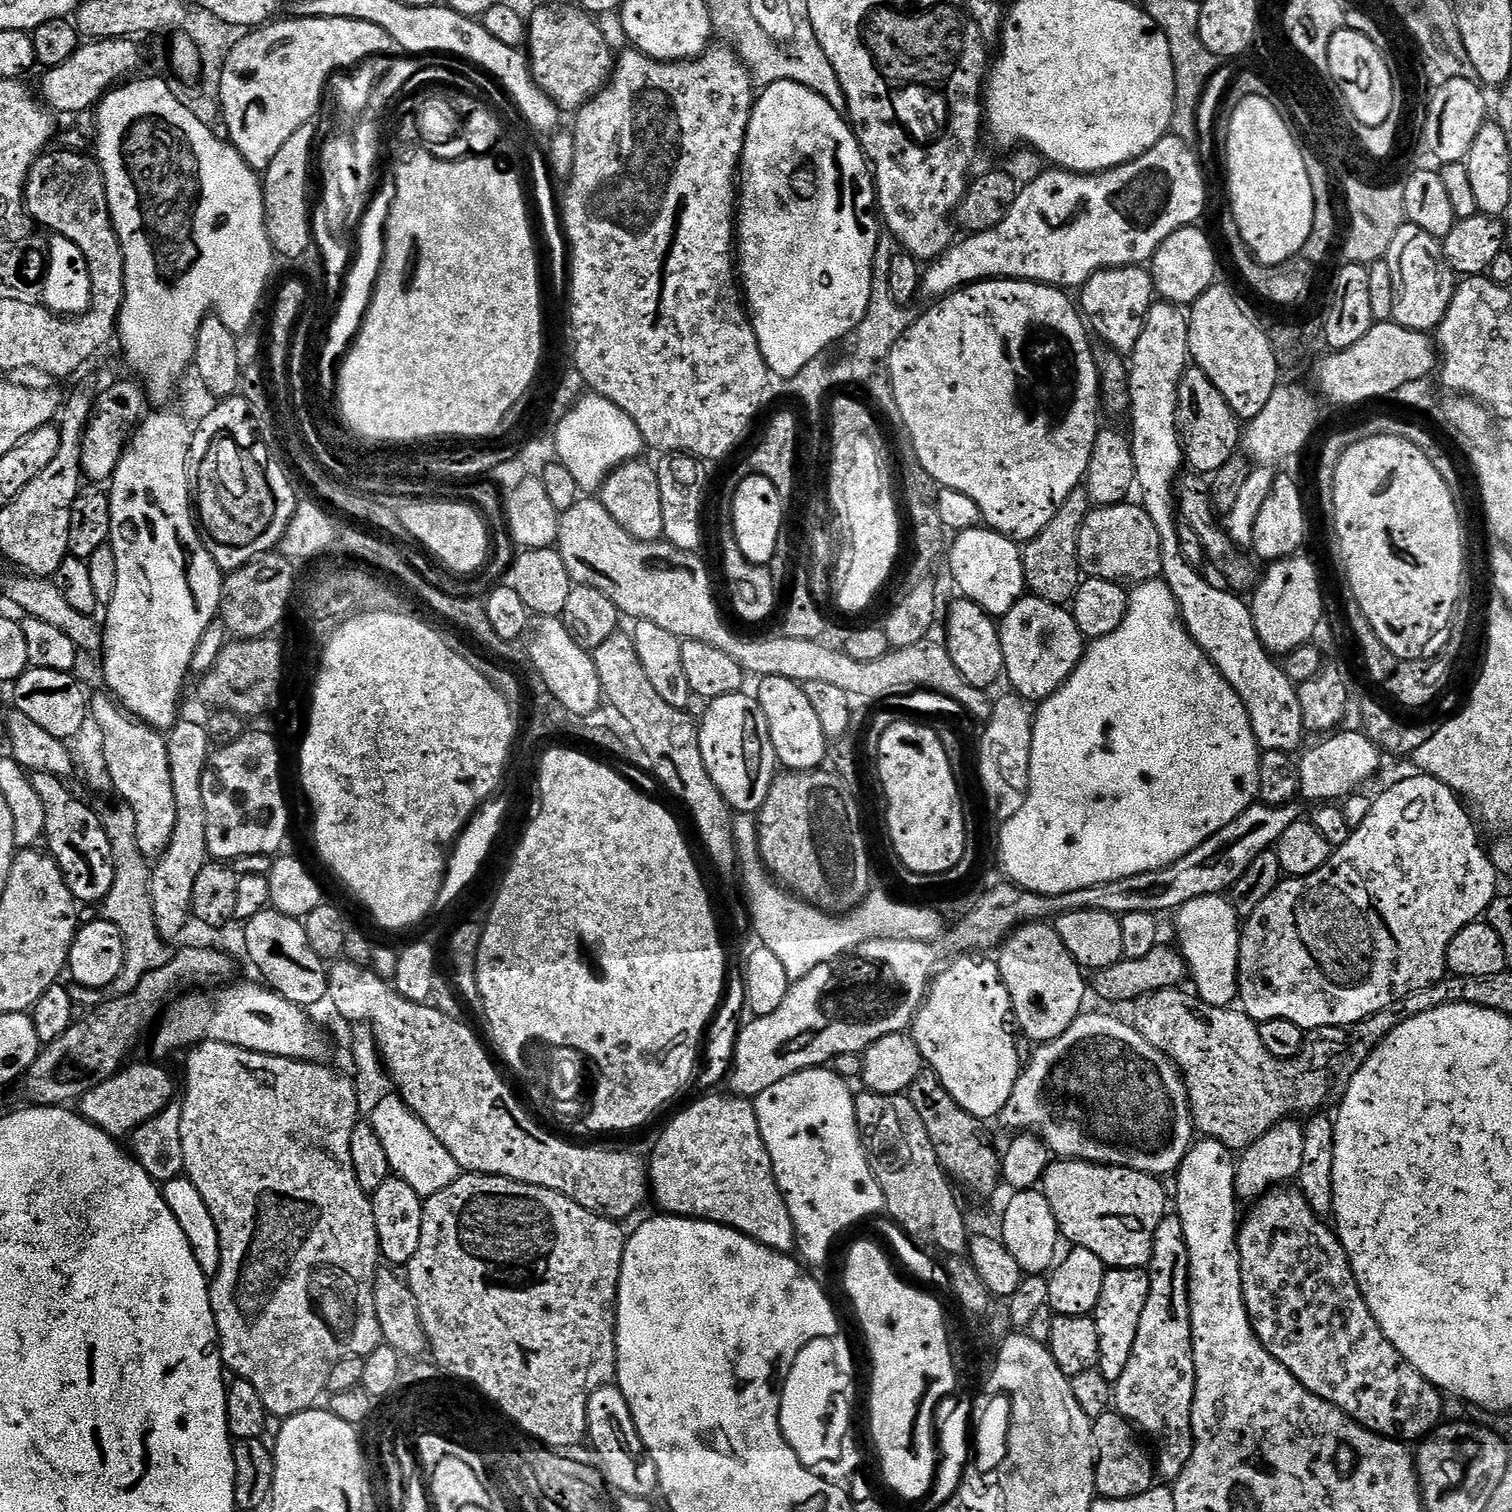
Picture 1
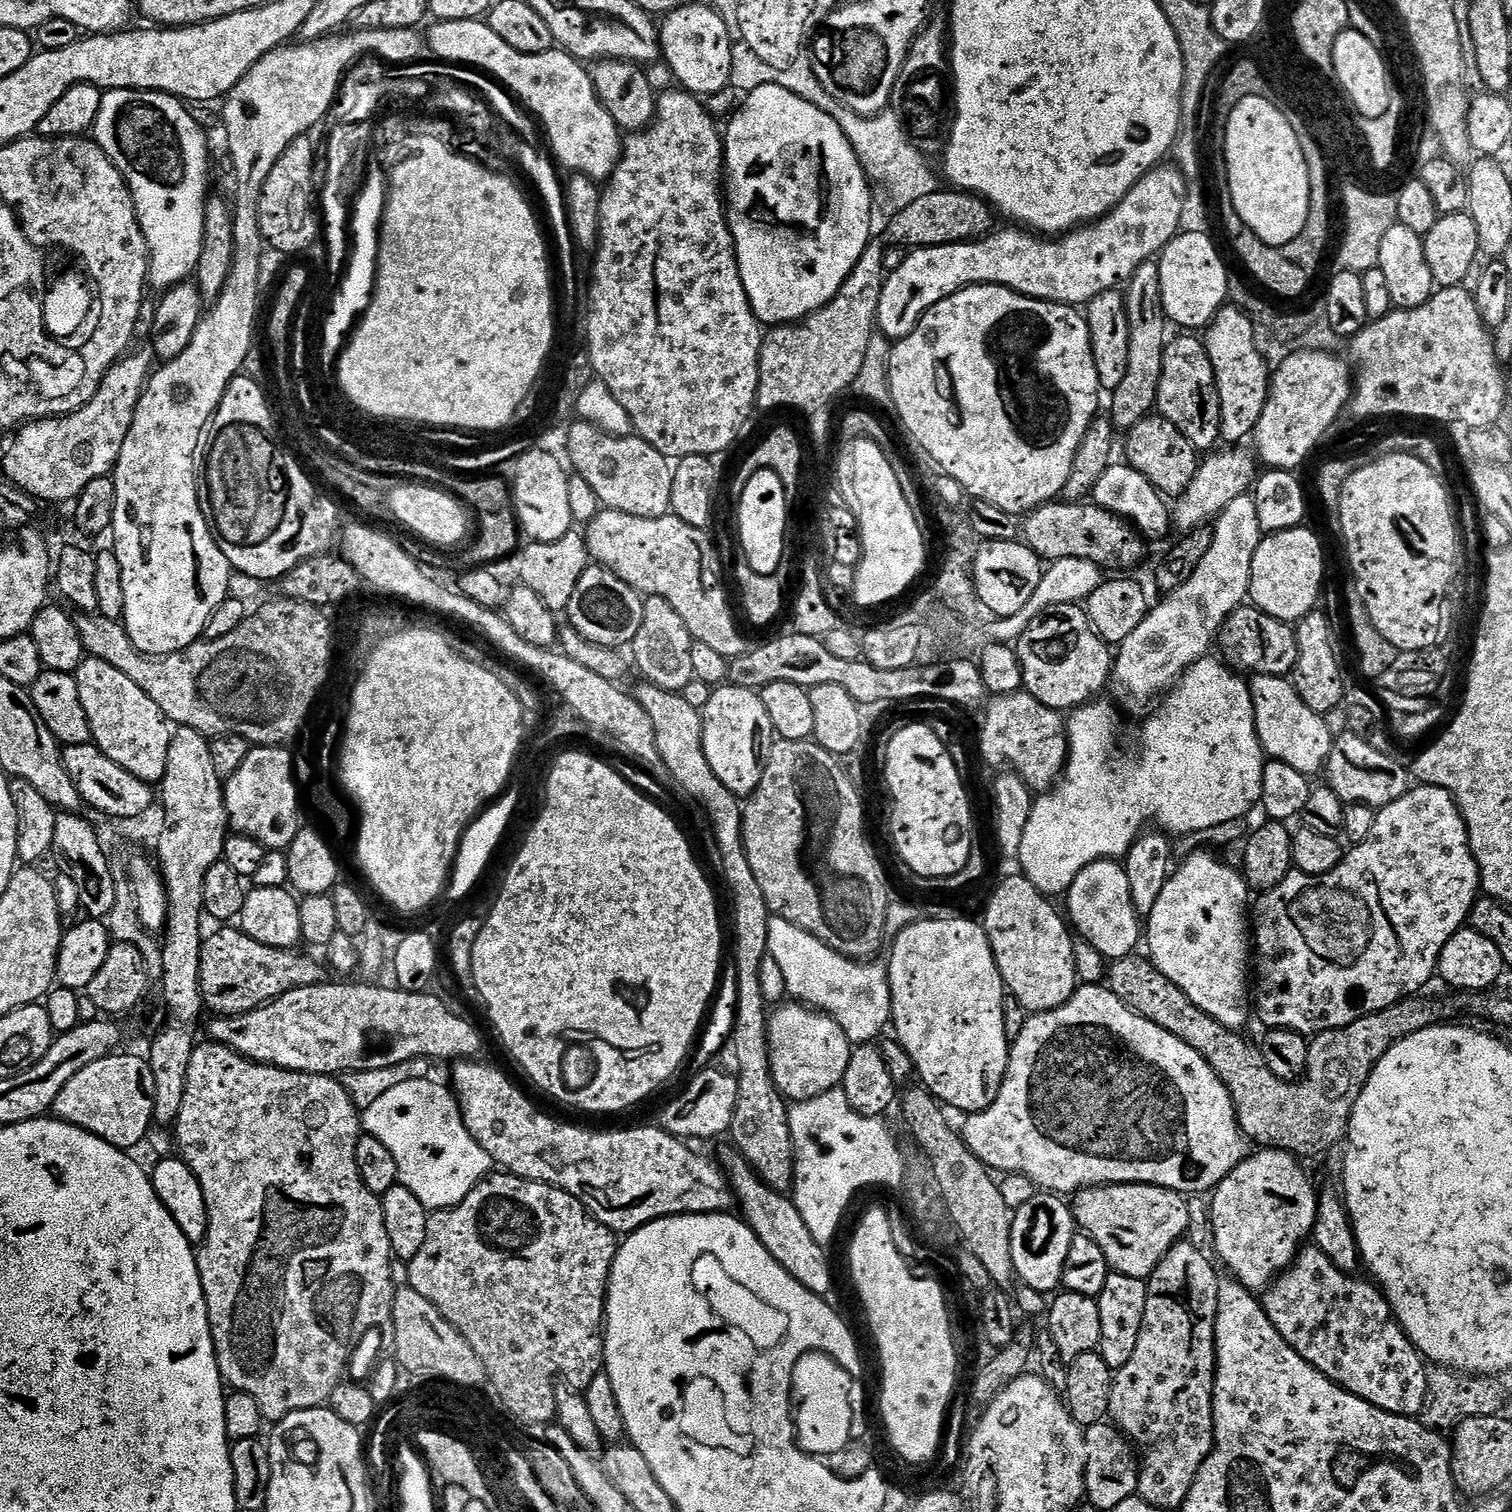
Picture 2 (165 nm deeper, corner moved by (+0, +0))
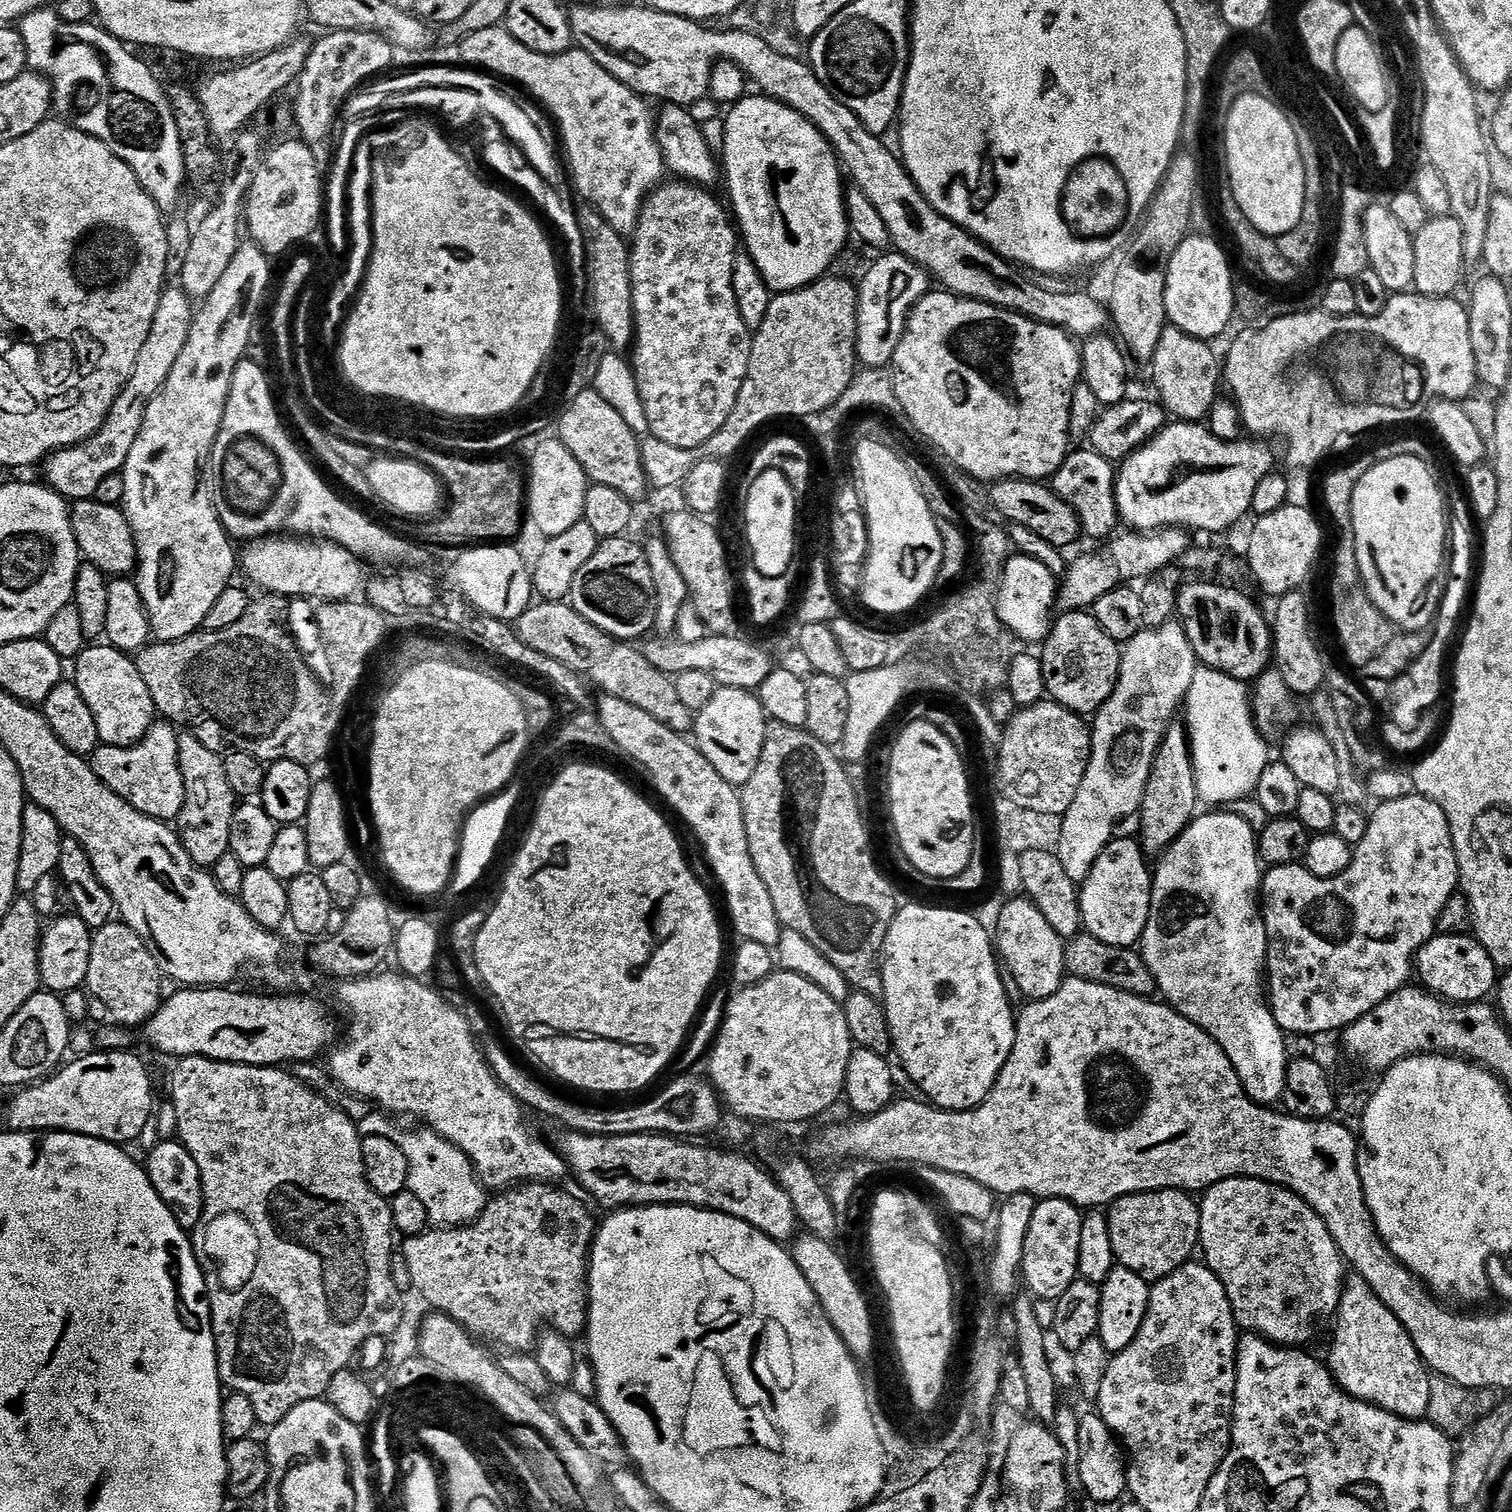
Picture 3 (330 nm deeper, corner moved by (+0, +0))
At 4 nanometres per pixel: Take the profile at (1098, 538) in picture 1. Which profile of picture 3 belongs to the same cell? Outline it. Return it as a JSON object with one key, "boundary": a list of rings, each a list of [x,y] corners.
{"boundary":[[[1001,478],[991,485],[990,508],[993,513],[997,512],[995,515],[1001,521],[1009,525],[1024,526],[1061,550],[1068,550],[1068,547],[1082,536],[1080,519],[1076,512],[1044,482]]]}

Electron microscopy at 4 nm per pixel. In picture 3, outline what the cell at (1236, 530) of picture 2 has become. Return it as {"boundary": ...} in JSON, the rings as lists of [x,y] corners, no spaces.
{"boundary":[[[1180,622],[1163,624],[1157,628],[1144,628],[1123,645],[1120,673],[1114,686],[1114,694],[1110,694],[1105,704],[1094,713],[1093,720],[1096,721],[1091,721],[1090,724],[1092,749],[1086,774],[1082,774],[1082,786],[1078,786],[1074,802],[1070,802],[1070,810],[1063,814],[1062,838],[1056,856],[1072,880],[1083,882],[1090,874],[1094,862],[1098,862],[1102,850],[1113,840],[1115,832],[1112,831],[1115,830],[1116,824],[1122,823],[1127,816],[1135,817],[1139,813],[1156,751],[1170,725],[1175,721],[1172,719],[1175,718],[1176,711],[1179,708],[1181,711],[1182,705],[1187,701],[1197,667],[1194,649],[1184,633],[1183,623]]]}

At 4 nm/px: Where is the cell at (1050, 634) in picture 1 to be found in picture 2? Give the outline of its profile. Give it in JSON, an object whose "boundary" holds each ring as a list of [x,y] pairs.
{"boundary":[[[1080,604],[1050,606],[1016,641],[1016,653],[1024,675],[1023,691],[1057,710],[1075,710],[1099,697],[1114,676],[1114,652],[1092,629]]]}

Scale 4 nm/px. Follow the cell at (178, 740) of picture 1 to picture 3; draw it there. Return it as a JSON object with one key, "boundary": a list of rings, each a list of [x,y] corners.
{"boundary":[[[191,734],[180,736],[178,762],[184,775],[184,805],[178,817],[178,835],[186,854],[201,866],[213,866],[229,851],[231,818],[238,805],[224,773],[224,761],[216,748],[207,748]]]}

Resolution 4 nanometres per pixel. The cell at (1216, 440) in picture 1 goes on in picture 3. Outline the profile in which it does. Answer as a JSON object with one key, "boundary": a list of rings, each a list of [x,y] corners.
{"boundary":[[[1167,326],[1162,330],[1150,369],[1155,395],[1169,417],[1180,422],[1200,422],[1216,405],[1222,392],[1222,360],[1212,347],[1209,341],[1194,338],[1180,328]]]}

